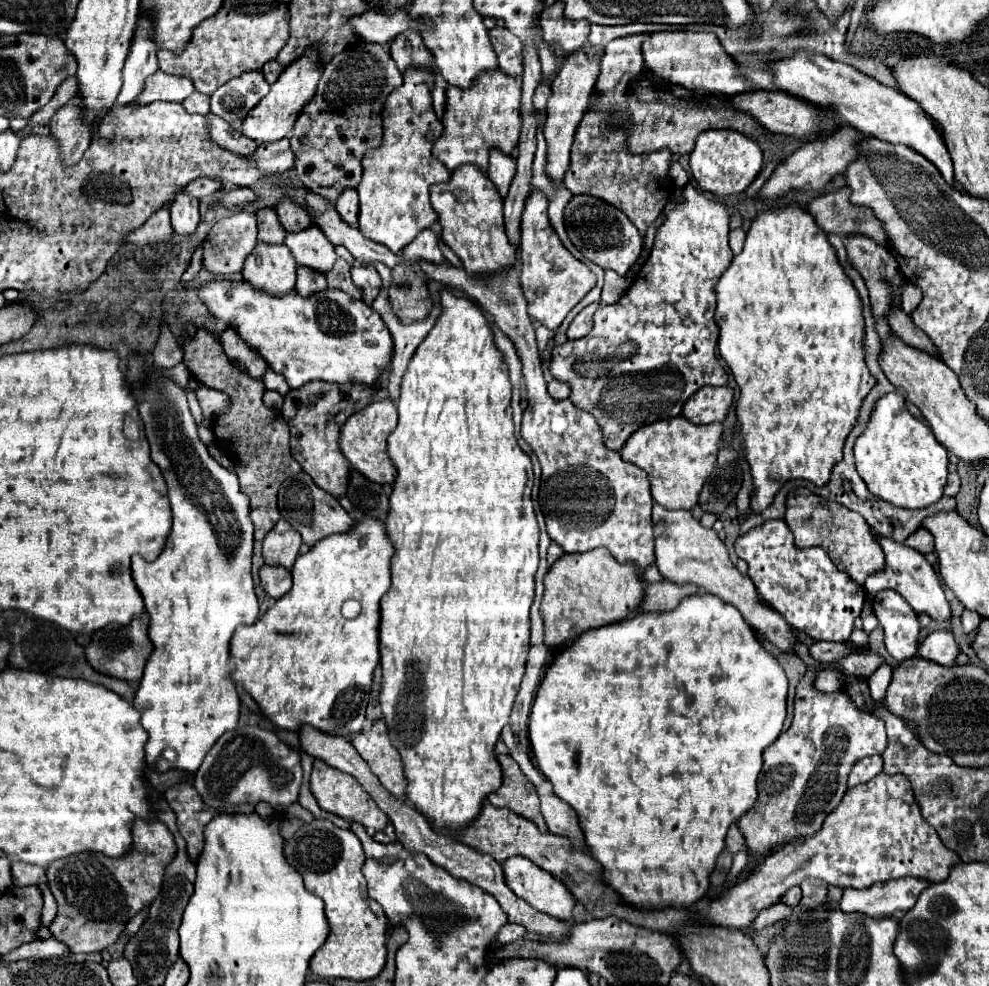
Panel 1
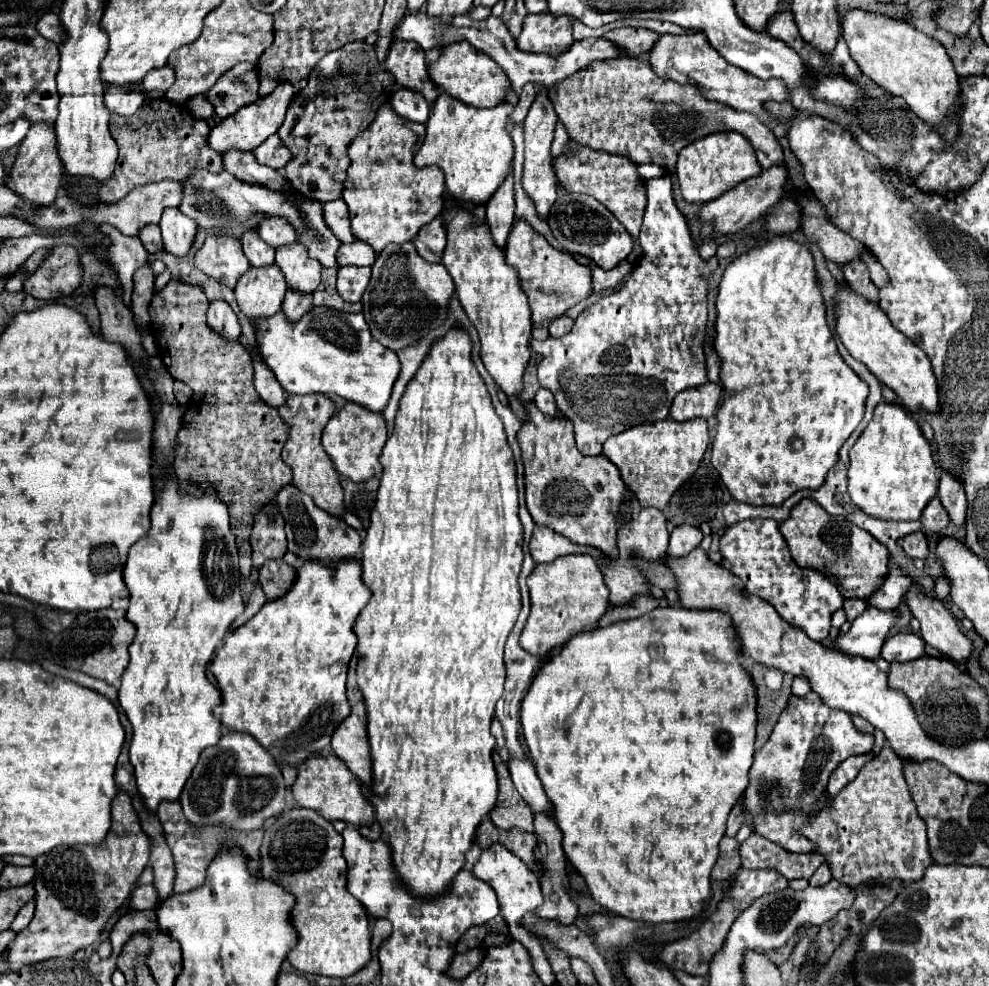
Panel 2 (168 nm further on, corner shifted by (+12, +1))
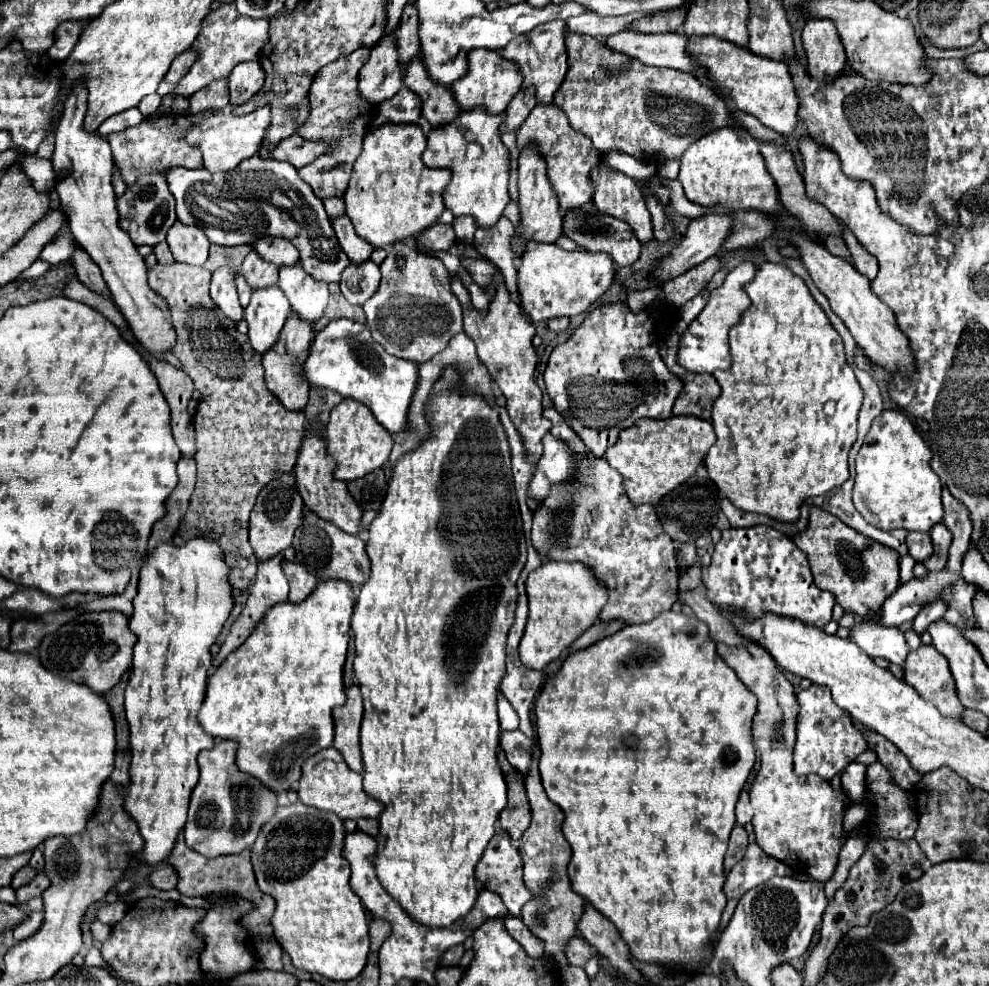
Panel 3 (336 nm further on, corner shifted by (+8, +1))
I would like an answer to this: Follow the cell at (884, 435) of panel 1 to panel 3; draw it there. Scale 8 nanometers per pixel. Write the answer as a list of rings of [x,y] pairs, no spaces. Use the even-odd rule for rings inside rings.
[[[888,409],[882,411],[866,439],[864,445],[856,457],[856,485],[852,491],[854,505],[858,513],[874,527],[880,527],[884,531],[892,529],[906,529],[906,531],[930,531],[930,527],[938,521],[942,521],[944,509],[942,509],[942,483],[938,475],[930,467],[932,461],[932,451],[924,443],[924,439],[918,435],[910,419],[900,411],[900,409]]]

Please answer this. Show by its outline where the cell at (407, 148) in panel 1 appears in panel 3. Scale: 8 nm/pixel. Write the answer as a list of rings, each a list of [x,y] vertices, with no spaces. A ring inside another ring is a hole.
[[[386,123],[366,133],[364,149],[354,163],[352,179],[344,193],[344,203],[356,233],[374,247],[388,247],[422,233],[446,209],[442,193],[450,183],[450,171],[426,167],[420,159],[424,149],[426,135],[418,124]]]

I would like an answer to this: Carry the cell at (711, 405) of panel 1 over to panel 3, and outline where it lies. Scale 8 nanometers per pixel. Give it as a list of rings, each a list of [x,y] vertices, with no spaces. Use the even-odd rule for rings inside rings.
[[[682,371],[684,389],[674,403],[674,415],[694,415],[700,419],[710,419],[712,403],[720,395],[720,385],[714,375],[692,375]]]

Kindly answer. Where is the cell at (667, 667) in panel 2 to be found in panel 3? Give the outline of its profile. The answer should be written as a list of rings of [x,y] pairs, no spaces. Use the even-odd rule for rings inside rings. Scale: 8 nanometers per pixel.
[[[662,613],[644,625],[626,625],[618,633],[600,639],[592,647],[580,649],[566,657],[560,671],[546,677],[540,697],[534,703],[536,715],[536,735],[540,743],[540,775],[546,795],[564,811],[564,837],[572,847],[572,859],[568,865],[568,875],[572,889],[588,899],[606,919],[610,919],[624,941],[630,945],[632,957],[652,963],[662,963],[670,967],[700,969],[712,955],[712,937],[718,929],[720,915],[726,907],[726,897],[722,893],[724,885],[724,853],[728,845],[730,831],[734,829],[734,807],[738,795],[744,789],[756,761],[752,747],[752,717],[756,715],[756,697],[746,689],[746,685],[736,677],[736,673],[716,655],[716,643],[708,635],[708,625],[696,617],[684,613]]]

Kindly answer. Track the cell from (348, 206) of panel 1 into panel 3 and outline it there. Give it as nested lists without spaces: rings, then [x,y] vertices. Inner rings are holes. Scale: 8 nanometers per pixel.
[[[346,215],[334,217],[332,227],[336,231],[340,247],[346,251],[346,255],[352,263],[362,263],[362,261],[370,259],[370,253],[374,251],[374,247],[368,241],[364,241],[362,237],[356,235],[356,231],[352,227],[352,221]]]

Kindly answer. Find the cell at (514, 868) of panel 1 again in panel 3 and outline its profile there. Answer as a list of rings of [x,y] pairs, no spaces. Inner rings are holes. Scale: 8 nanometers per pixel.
[[[506,833],[494,835],[492,841],[488,843],[482,859],[476,865],[476,879],[490,891],[498,893],[500,899],[504,901],[506,909],[510,911],[512,917],[520,917],[520,911],[524,907],[524,903],[528,903],[528,899],[532,897],[532,893],[528,891],[524,879],[522,879],[522,859],[518,849],[512,845],[512,839]]]

